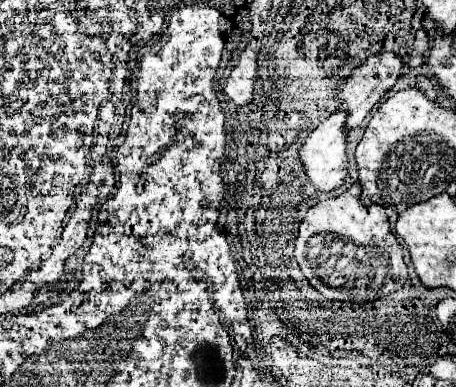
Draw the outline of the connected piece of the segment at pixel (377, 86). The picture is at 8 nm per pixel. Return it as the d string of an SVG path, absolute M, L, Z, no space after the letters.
M382 53L382 55L372 55L368 57L368 61L362 67L356 67L354 71L354 83L352 83L352 75L342 81L344 87L340 89L338 97L342 101L342 109L348 111L348 129L358 127L368 111L372 109L372 105L376 101L380 101L384 97L386 91L390 91L396 83L396 77L400 77L402 73L402 59L396 53Z

